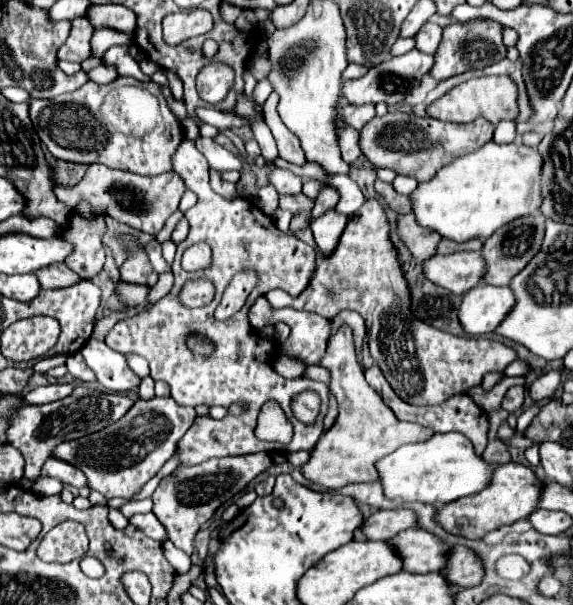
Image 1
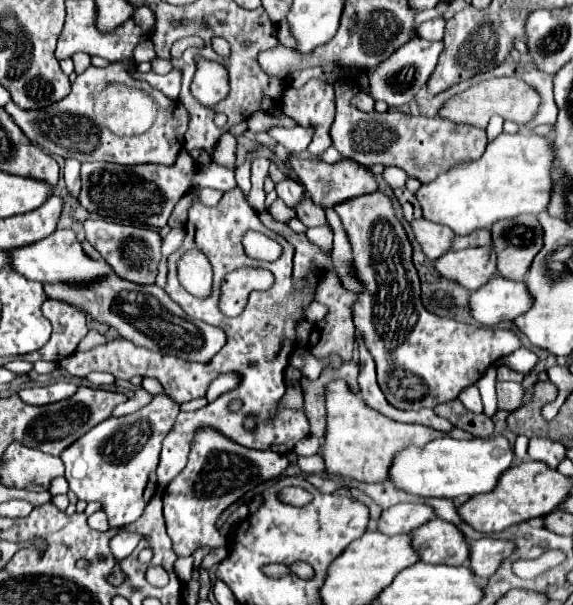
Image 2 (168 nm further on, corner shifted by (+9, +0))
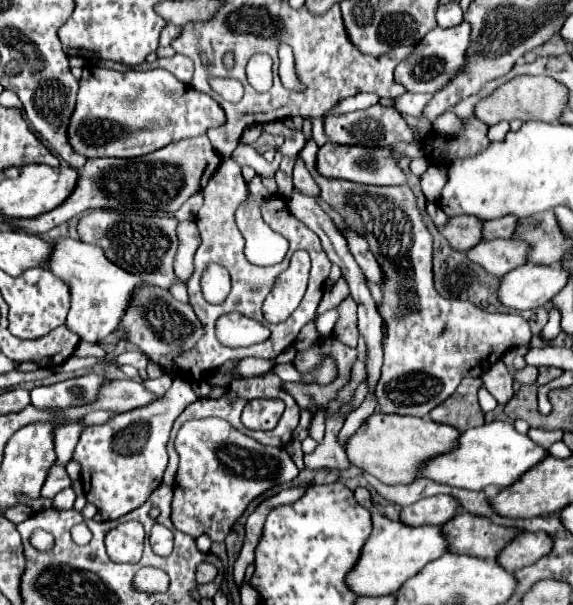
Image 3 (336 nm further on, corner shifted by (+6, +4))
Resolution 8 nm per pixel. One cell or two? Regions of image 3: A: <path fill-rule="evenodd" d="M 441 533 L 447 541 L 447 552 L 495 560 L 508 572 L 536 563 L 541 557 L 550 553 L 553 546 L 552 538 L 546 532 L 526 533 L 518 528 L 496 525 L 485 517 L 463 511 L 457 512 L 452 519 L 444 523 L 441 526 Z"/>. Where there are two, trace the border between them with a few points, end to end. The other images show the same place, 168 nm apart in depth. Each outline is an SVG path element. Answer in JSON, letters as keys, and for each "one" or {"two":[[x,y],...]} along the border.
{"A":{"two":[[523,532],[518,533],[495,556],[495,560]]}}

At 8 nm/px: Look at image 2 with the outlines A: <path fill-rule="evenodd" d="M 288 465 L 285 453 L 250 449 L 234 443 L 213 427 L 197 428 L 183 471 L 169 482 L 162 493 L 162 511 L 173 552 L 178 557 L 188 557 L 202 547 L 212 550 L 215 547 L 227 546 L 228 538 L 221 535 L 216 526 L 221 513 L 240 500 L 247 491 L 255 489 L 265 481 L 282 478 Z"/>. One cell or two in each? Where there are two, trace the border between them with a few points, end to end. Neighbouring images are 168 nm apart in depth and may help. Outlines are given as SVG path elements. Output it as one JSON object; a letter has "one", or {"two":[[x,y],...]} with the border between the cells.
{"A":"one"}

